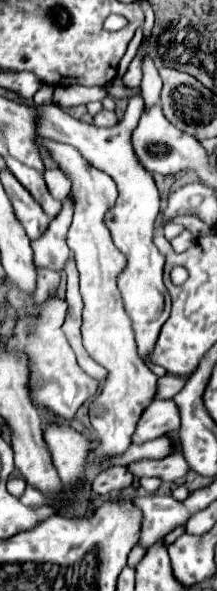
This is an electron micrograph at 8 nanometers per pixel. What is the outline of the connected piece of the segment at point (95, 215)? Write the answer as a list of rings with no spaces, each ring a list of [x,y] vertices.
[[[36,137],[36,145],[46,149],[58,169],[64,171],[64,175],[72,181],[70,197],[74,203],[74,215],[68,229],[68,247],[74,253],[80,271],[80,293],[84,301],[82,337],[86,351],[102,367],[108,369],[106,383],[100,395],[90,405],[90,421],[94,427],[94,435],[100,441],[98,453],[118,457],[120,453],[124,453],[124,449],[128,449],[130,437],[136,431],[136,423],[144,409],[154,401],[158,387],[158,377],[146,369],[136,353],[132,323],[116,287],[116,279],[126,267],[126,255],[112,243],[110,231],[104,225],[104,215],[116,203],[118,189],[112,177],[86,163],[74,147],[44,137]]]

